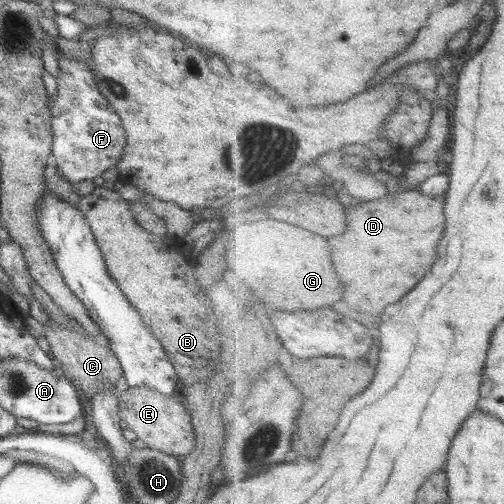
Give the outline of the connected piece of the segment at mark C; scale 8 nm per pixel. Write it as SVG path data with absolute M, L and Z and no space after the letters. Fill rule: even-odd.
M55 318L50 322L51 324L44 324L45 338L50 345L49 352L52 352L51 355L55 358L57 366L76 390L82 390L84 396L91 400L95 394L102 393L102 389L114 391L122 387L123 372L120 361L108 346L95 345L92 337L64 329Z

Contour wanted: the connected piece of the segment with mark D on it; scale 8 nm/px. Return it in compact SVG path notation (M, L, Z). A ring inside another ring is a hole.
M408 189L348 210L350 232L330 238L332 246L336 248L336 268L340 268L336 272L348 286L344 300L334 304L340 314L376 328L380 326L386 308L400 302L420 284L436 262L438 244L442 242L448 226L448 218L444 214L446 198L448 194L431 197L421 190Z

